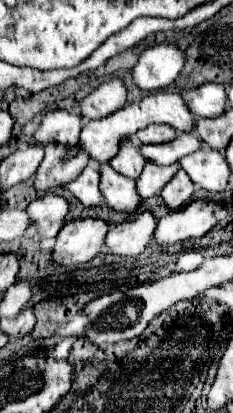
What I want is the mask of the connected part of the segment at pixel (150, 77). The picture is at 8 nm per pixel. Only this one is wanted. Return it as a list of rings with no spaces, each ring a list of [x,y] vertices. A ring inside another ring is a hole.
[[[154,44],[142,52],[132,76],[142,90],[154,92],[174,84],[184,64],[186,52],[178,44]]]

